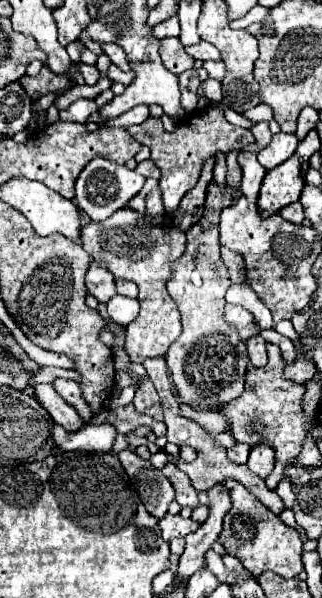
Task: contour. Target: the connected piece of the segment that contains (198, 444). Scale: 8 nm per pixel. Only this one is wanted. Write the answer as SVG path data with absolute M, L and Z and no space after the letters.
M159 356L159 358L153 358L153 360L143 360L143 366L145 366L147 376L153 380L153 384L155 384L155 388L157 388L159 396L161 396L161 404L163 404L163 412L165 412L165 424L167 424L167 440L173 442L173 444L177 444L177 446L187 444L187 446L195 448L195 452L197 452L195 462L179 466L179 468L191 478L195 490L209 490L209 488L211 488L213 484L217 484L217 482L223 482L223 480L237 480L237 482L241 482L257 500L261 500L271 512L279 514L279 512L285 508L285 506L283 506L283 500L281 500L273 490L269 490L269 488L265 486L265 480L259 478L257 474L253 474L245 464L243 464L243 466L241 466L241 464L233 464L233 462L227 458L227 448L217 446L217 444L215 444L215 436L213 436L211 432L207 432L207 430L205 430L201 424L197 424L195 420L181 416L181 412L179 412L179 402L177 402L177 398L175 398L175 394L173 394L173 384L171 384L171 380L169 380L169 372L167 372L167 366L165 366L165 358Z

